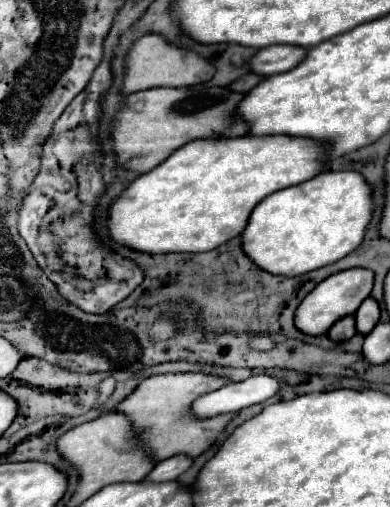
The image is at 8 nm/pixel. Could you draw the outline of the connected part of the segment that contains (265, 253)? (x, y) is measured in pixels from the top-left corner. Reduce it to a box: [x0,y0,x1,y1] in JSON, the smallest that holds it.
[241,172,371,276]

